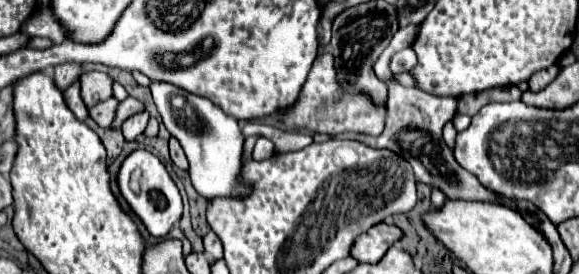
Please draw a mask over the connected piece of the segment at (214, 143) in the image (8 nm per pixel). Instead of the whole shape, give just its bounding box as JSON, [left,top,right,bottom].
[149,82,249,200]

